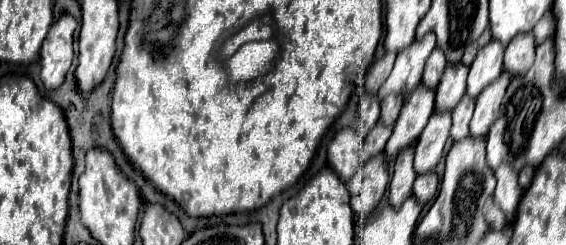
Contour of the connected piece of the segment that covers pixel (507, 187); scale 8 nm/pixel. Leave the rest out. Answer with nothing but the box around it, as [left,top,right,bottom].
[494,164,522,222]

